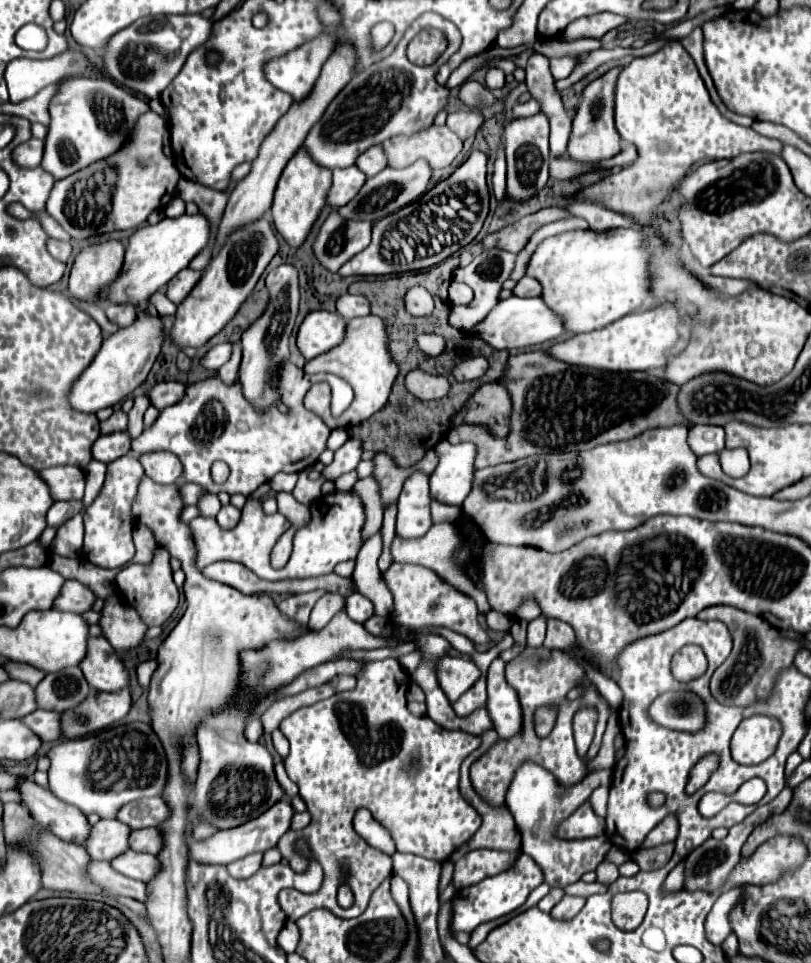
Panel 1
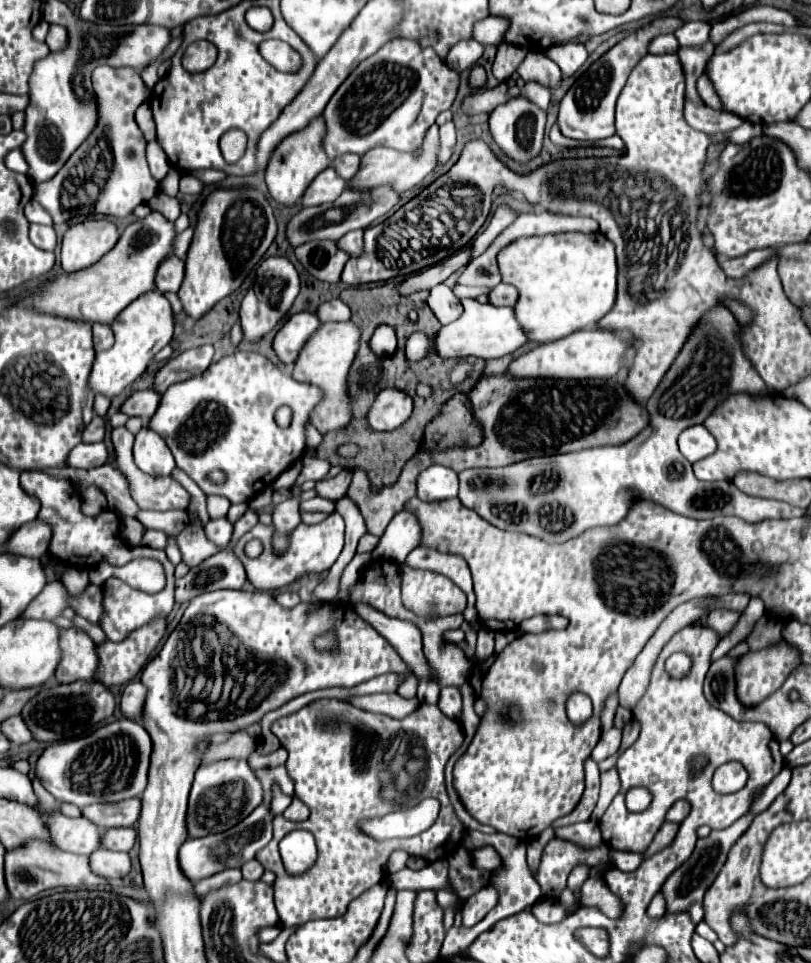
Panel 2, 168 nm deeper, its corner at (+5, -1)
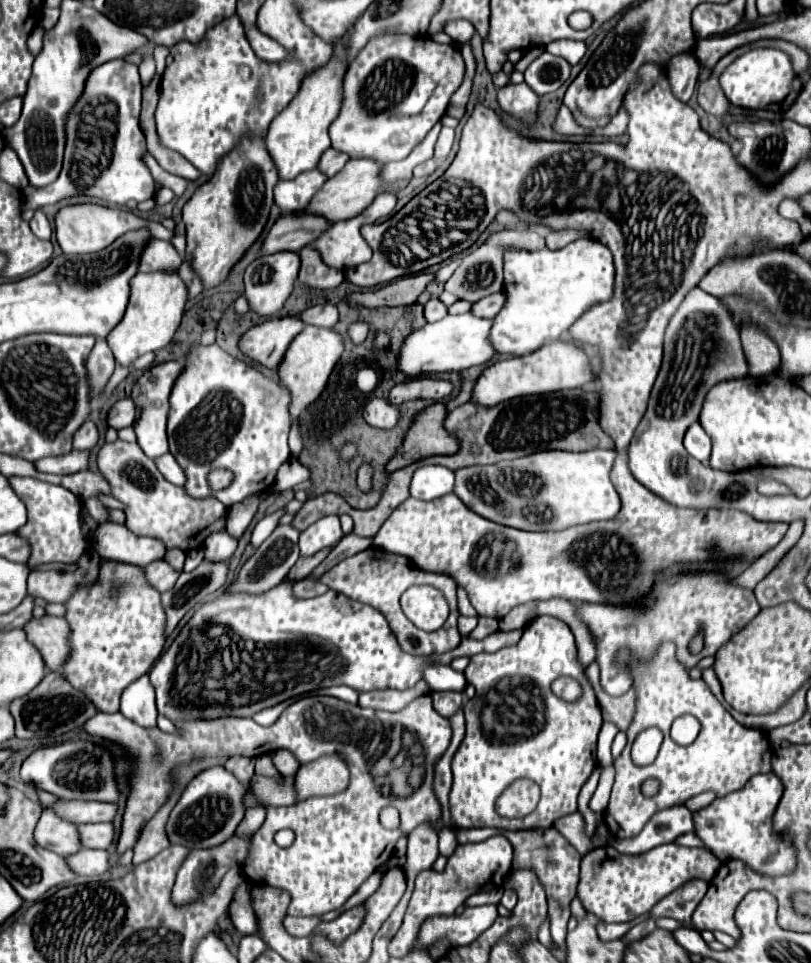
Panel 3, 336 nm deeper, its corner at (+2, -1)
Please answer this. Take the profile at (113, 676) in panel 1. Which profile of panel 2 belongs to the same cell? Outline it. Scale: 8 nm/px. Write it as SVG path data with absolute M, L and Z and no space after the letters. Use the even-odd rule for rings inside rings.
M61 629L59 649L61 661L55 669L57 683L71 683L77 679L93 679L97 669L97 657L93 649L93 639L79 629Z

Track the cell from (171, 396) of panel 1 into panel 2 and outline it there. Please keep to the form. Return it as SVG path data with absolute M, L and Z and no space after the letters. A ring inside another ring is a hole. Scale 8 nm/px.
M147 389L147 391L137 391L133 393L119 411L123 411L127 417L141 417L141 419L151 419L153 413L159 407L159 399L161 395L157 395L155 391Z

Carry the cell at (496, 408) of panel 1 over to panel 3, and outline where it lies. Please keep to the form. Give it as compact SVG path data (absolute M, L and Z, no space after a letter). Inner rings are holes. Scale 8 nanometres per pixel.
M434 403L434 405L426 407L414 419L414 423L412 423L412 427L410 427L410 431L408 431L404 443L402 443L402 447L392 457L392 461L388 463L386 469L392 473L392 471L396 471L400 467L406 467L406 465L414 463L414 461L420 461L420 459L426 459L426 457L434 457L434 455L454 455L454 453L458 453L458 449L460 449L458 439L452 433L448 433L446 427L444 427L446 415L448 415L448 409L446 409L444 403Z

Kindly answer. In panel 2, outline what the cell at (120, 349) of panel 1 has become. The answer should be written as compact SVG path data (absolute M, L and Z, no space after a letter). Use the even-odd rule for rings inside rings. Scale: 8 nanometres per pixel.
M157 289L139 295L131 305L127 305L119 317L111 323L113 335L115 335L115 345L109 351L103 351L95 357L93 371L89 385L93 387L95 393L115 397L119 395L129 383L141 377L141 373L147 369L149 361L153 359L155 353L159 353L165 345L169 345L173 337L173 311L171 303L165 299L163 293Z

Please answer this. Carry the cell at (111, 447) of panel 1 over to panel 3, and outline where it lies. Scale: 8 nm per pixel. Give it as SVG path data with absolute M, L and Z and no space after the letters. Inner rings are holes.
M70 451L60 457L44 457L36 461L36 469L42 469L42 473L56 473L56 475L70 475L78 473L82 469L88 469L90 451Z

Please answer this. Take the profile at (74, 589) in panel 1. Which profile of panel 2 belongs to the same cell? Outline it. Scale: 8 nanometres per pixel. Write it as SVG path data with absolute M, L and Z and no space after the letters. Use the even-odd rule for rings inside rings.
M47 583L43 591L27 605L19 619L55 619L67 607L67 589L61 583Z

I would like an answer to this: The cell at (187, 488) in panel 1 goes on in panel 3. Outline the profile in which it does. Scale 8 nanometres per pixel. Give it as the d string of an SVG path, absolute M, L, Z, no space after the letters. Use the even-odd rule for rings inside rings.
M120 439L106 443L98 453L98 469L108 479L112 495L128 505L126 527L136 535L148 535L164 541L166 547L192 551L202 547L206 537L200 535L220 531L226 525L226 507L216 497L194 499L184 491L184 487L166 481L154 461L148 459L136 443L122 443Z

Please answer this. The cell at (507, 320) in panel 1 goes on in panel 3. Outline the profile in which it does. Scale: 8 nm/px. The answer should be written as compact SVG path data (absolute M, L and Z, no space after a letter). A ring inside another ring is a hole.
M474 313L450 315L438 323L428 323L404 341L398 365L408 377L418 377L422 373L464 371L468 367L486 363L496 355L496 349L490 347L490 329L492 321L474 317Z

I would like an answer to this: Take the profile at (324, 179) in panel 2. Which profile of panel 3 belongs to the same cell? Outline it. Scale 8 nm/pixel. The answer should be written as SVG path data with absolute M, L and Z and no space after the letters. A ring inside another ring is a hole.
M320 169L300 173L292 181L278 181L278 185L274 187L274 201L284 213L304 211L326 181L328 177L320 173Z

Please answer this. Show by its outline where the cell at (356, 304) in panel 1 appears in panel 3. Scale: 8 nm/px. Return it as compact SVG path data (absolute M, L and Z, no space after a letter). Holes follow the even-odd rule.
M332 303L314 305L300 313L300 319L314 327L334 327L338 323L338 317L340 317L340 313L338 313L336 305L332 305Z

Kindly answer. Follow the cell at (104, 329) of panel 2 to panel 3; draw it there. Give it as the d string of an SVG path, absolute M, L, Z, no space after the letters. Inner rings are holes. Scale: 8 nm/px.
M96 339L96 345L86 361L86 369L92 385L92 397L96 397L102 393L106 381L114 371L114 355L104 339Z

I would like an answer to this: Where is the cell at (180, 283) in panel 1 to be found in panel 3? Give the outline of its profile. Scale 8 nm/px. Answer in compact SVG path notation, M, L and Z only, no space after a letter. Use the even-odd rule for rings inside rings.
M152 239L140 259L142 273L176 273L182 265L182 257L176 253L170 241Z

